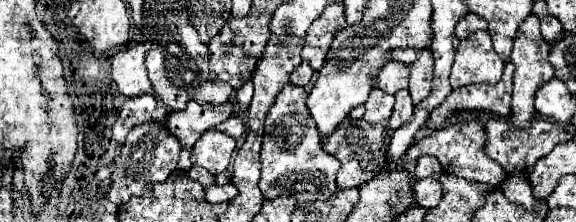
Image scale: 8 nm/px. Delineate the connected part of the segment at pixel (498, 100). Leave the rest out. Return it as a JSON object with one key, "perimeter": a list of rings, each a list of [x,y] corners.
{"perimeter":[[[511,62],[505,64],[505,72],[503,72],[503,78],[501,82],[497,82],[495,86],[491,84],[471,84],[471,86],[465,86],[465,88],[457,88],[453,90],[453,94],[449,94],[429,116],[429,124],[433,128],[441,128],[445,118],[449,118],[453,112],[457,110],[493,110],[495,114],[499,116],[509,116],[511,114],[511,92],[513,92],[513,72],[515,72],[515,66]]]}

